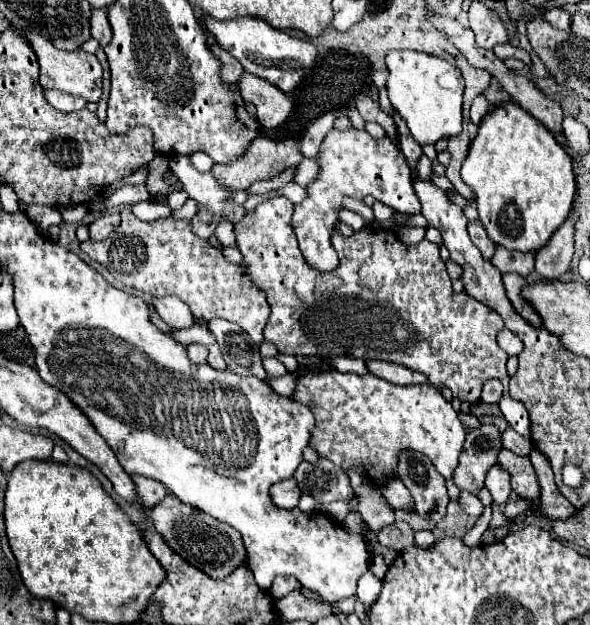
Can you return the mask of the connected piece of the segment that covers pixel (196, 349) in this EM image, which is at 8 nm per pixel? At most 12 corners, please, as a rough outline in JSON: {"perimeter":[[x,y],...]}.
{"perimeter":[[197,343],[187,345],[193,363],[207,361],[207,349]]}

